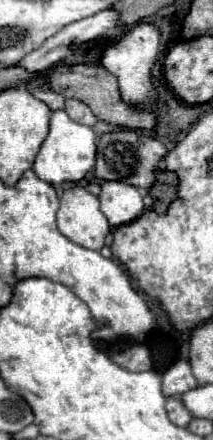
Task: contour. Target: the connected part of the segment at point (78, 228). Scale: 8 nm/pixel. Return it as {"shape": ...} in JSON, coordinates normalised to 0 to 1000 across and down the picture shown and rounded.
{"shape":[[[343,423],[305,432],[277,455],[277,527],[390,564],[474,568],[493,536],[512,532],[512,505],[465,473],[455,445],[408,436],[390,423]]]}

